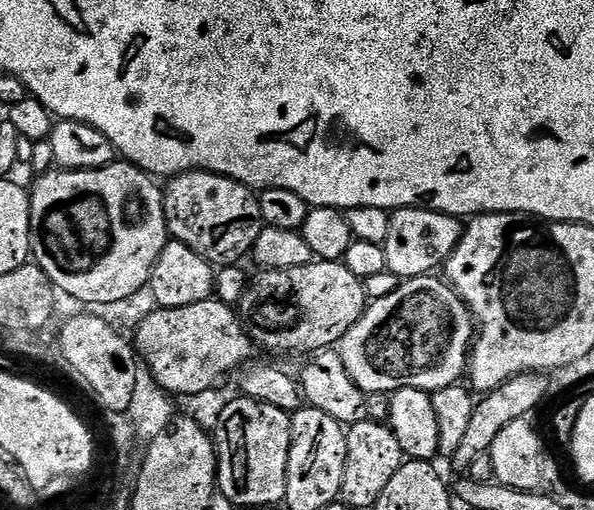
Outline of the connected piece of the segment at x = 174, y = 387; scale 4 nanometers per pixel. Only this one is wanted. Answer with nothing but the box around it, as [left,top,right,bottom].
[138,300,254,396]

